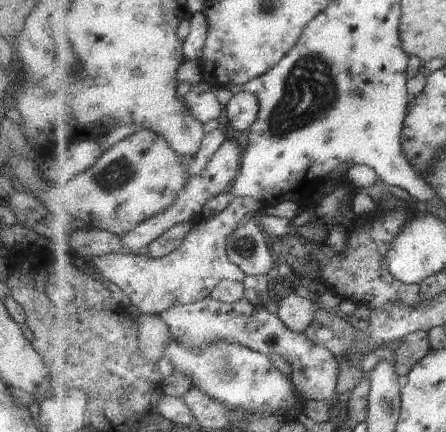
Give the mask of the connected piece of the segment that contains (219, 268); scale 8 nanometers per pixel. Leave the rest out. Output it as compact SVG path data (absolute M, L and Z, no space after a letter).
M240 196L233 197L227 208L215 214L214 217L209 219L201 217L191 222L194 224L193 230L187 235L183 244L175 252L163 258L155 258L145 252L123 252L96 256L88 261L76 260L75 258L70 261L76 261L77 265L81 265L84 268L90 267L101 274L105 280L116 284L130 299L133 306L140 309L141 313L162 315L177 305L188 305L211 296L212 290L222 280L229 279L239 282L246 280L248 274L245 274L245 272L228 257L227 239L228 236L231 236L231 234L237 230L240 224L249 217L253 217L255 214L262 212L264 208L265 205L257 199L251 197L243 198Z

